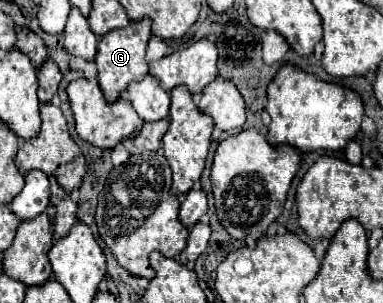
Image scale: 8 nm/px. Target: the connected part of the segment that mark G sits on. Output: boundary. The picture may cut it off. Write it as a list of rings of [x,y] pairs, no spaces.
[[[145,18],[141,22],[129,22],[127,28],[109,32],[107,36],[103,36],[103,40],[99,40],[99,52],[95,64],[99,70],[99,86],[103,90],[107,104],[113,104],[131,82],[139,82],[147,76],[149,68],[145,60],[145,50],[149,38],[151,38],[151,20]]]

